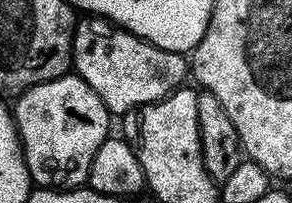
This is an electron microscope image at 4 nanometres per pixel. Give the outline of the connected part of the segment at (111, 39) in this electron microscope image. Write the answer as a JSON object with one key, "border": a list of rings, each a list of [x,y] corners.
{"border":[[[84,18],[79,21],[74,41],[74,72],[88,83],[98,98],[102,98],[109,113],[116,114],[169,96],[189,79],[190,64],[181,53],[141,40],[110,20]]]}

